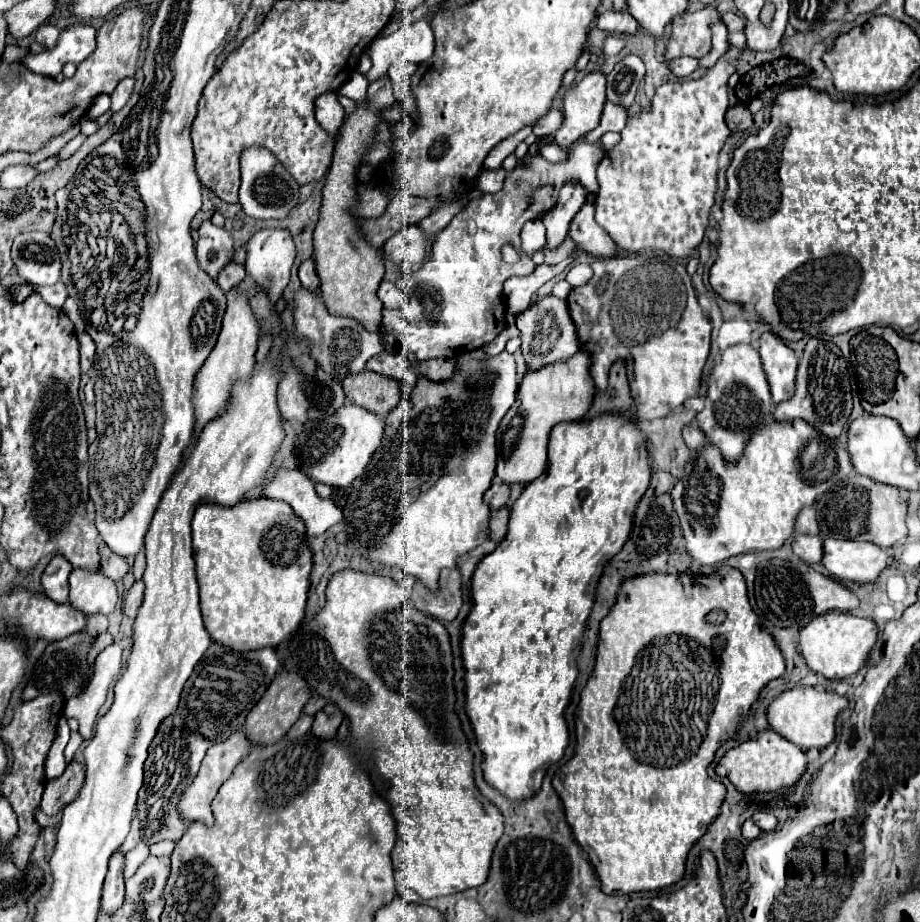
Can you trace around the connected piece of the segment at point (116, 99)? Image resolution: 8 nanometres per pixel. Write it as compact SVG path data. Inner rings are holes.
M125 78L123 82L117 84L117 88L109 96L111 98L111 112L117 112L127 104L127 100L129 100L129 96L133 92L133 84L135 84L133 78Z

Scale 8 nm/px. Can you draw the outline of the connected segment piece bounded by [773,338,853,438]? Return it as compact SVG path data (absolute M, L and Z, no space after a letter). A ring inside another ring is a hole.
M811 338L805 344L803 356L799 360L795 394L793 398L777 404L773 412L775 420L801 418L809 422L815 430L825 434L827 438L837 438L849 422L851 408L853 408L853 400L851 400L851 388L849 388L849 374L847 374L847 364L839 346L827 340Z

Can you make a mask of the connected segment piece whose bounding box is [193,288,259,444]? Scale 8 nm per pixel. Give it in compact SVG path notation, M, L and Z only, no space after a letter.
M237 288L227 292L227 312L223 316L223 328L217 338L215 348L211 350L209 358L201 366L195 378L193 388L193 406L195 406L195 434L193 444L197 442L201 430L205 424L209 424L217 414L225 412L225 406L229 404L229 390L233 388L233 382L247 378L253 372L255 366L255 350L259 340L259 324L253 318L249 298L239 296Z

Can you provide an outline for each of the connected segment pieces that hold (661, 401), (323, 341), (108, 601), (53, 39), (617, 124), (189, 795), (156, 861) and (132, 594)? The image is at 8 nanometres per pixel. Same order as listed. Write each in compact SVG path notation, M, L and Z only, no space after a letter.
M689 290L689 298L685 298L685 310L681 310L677 326L673 326L673 330L661 330L661 334L653 334L649 342L641 342L641 346L633 346L633 350L629 350L633 360L633 378L629 388L639 420L663 418L669 408L681 406L687 398L699 394L701 372L709 356L709 346L711 322L703 314L695 290Z
M301 288L293 298L293 308L295 308L293 332L303 336L303 338L307 338L313 344L311 346L313 358L317 360L317 364L325 372L329 372L337 380L343 380L351 372L363 372L365 370L365 362L369 358L373 358L375 354L383 352L381 334L371 334L371 332L363 330L351 318L333 318L327 312L321 296L315 294L315 292L309 292L309 290Z
M75 568L69 576L69 584L69 604L83 614L109 614L117 606L119 596L115 582L105 578L101 572Z
M43 24L43 26L37 30L35 40L49 50L49 48L53 48L53 46L57 44L57 36L59 36L59 30L57 30L53 24Z
M607 102L603 106L603 114L601 114L601 122L595 130L591 130L591 134L585 134L585 142L589 144L599 144L601 136L605 132L619 132L623 126L625 126L625 120L627 120L627 110L625 108L617 108L615 104Z
M237 732L237 734L229 736L225 742L213 744L213 746L209 748L209 752L205 754L205 758L203 758L203 762L201 762L199 774L195 776L193 784L185 788L185 792L183 792L183 796L181 796L179 804L177 804L177 812L179 812L179 816L181 816L181 820L183 820L185 824L191 824L191 822L203 822L205 826L211 826L211 824L213 824L215 818L213 818L213 812L211 812L211 802L213 802L213 798L217 796L217 792L219 792L219 788L223 786L223 782L229 780L229 776L233 774L235 766L249 754L249 750L251 750L249 746L251 746L251 744L247 742L245 734Z
M149 856L137 872L125 880L127 894L135 894L133 898L139 902L157 902L163 894L167 876L169 876L171 860L169 856Z
M137 580L137 582L129 588L129 592L127 592L127 596L125 596L123 614L129 616L129 618L135 618L139 606L141 606L141 602L143 602L143 582Z

